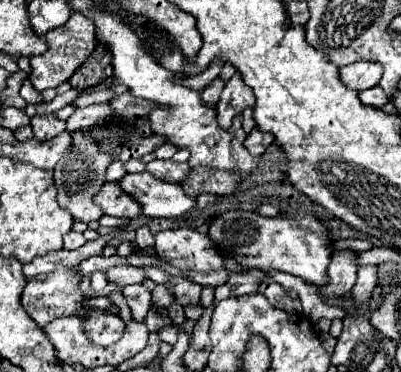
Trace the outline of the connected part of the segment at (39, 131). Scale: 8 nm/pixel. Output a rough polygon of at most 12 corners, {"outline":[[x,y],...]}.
{"outline":[[36,114],[30,122],[38,140],[66,130],[56,114]]}

